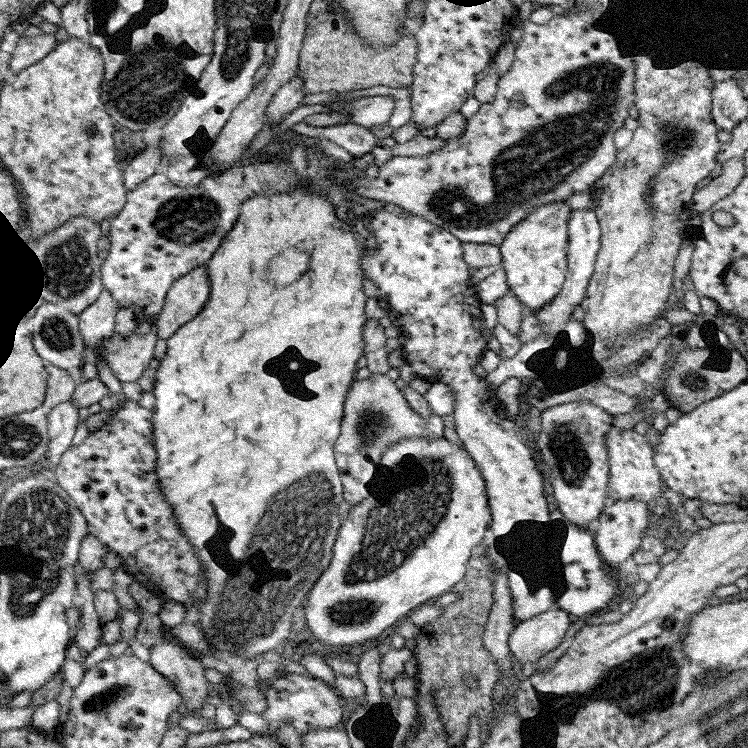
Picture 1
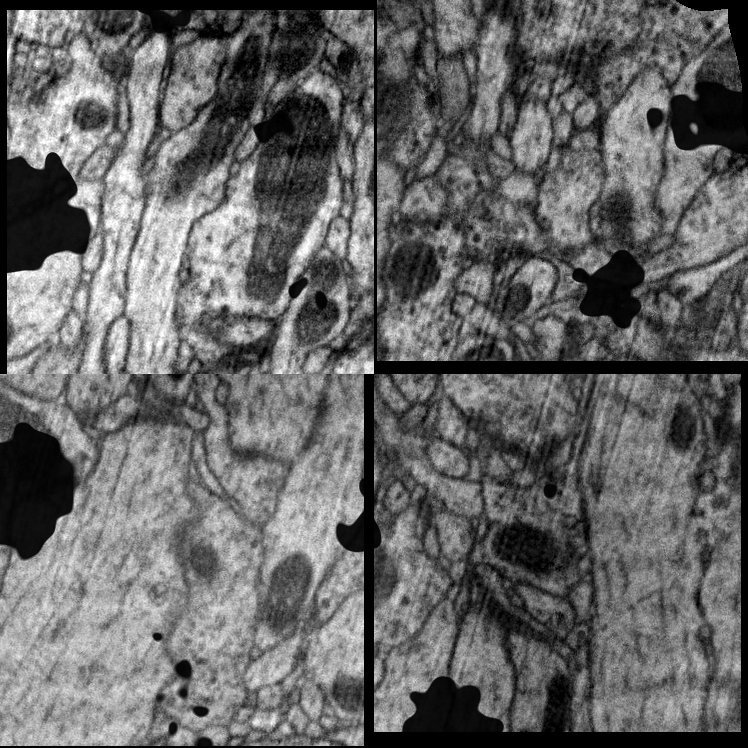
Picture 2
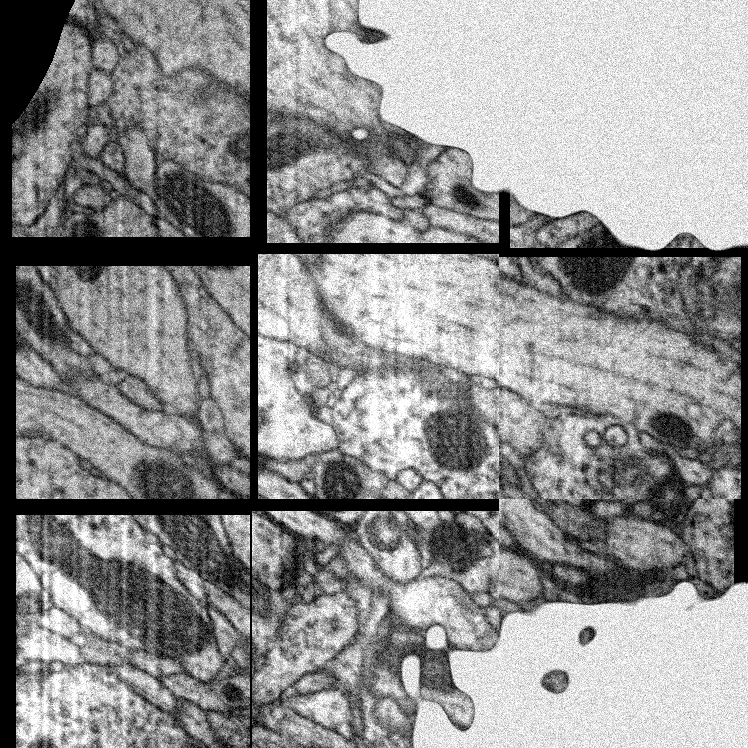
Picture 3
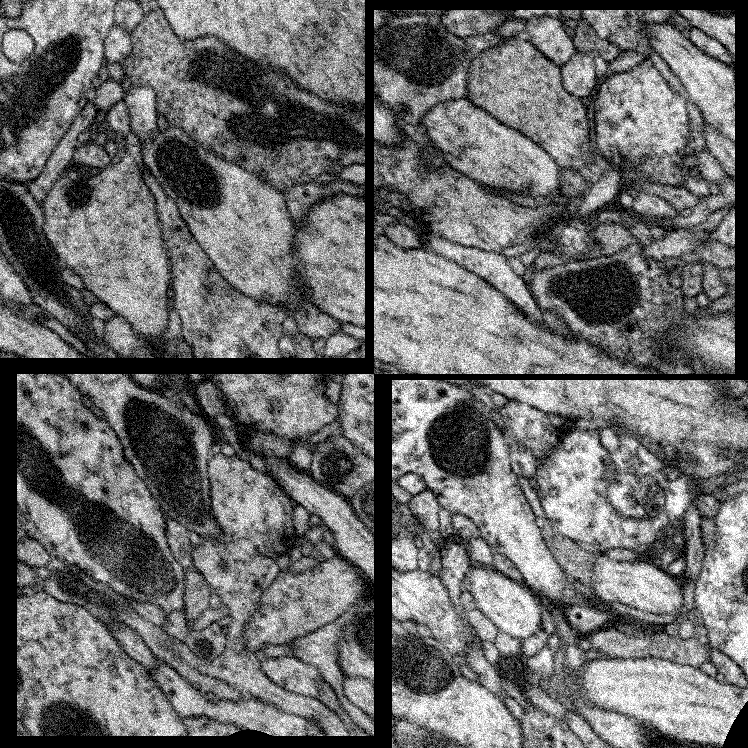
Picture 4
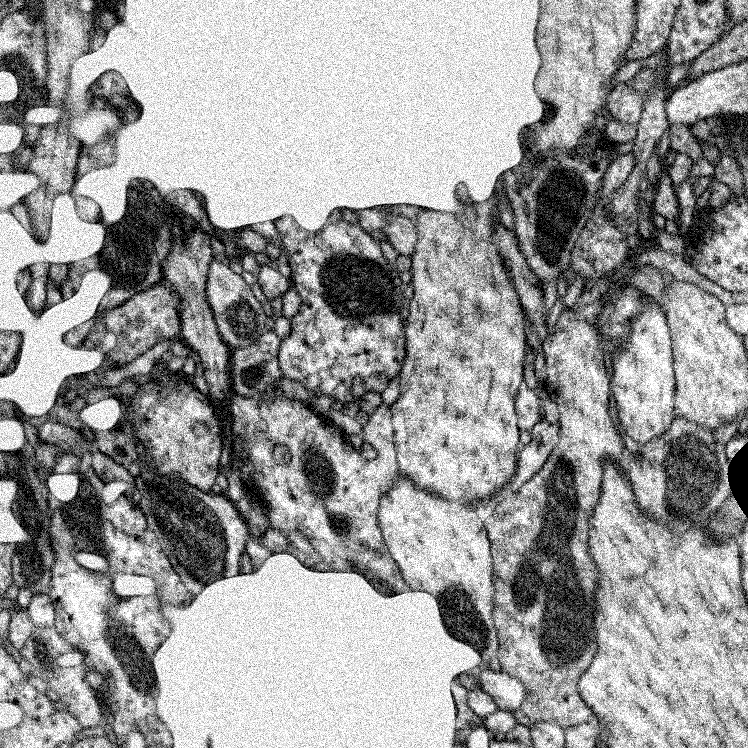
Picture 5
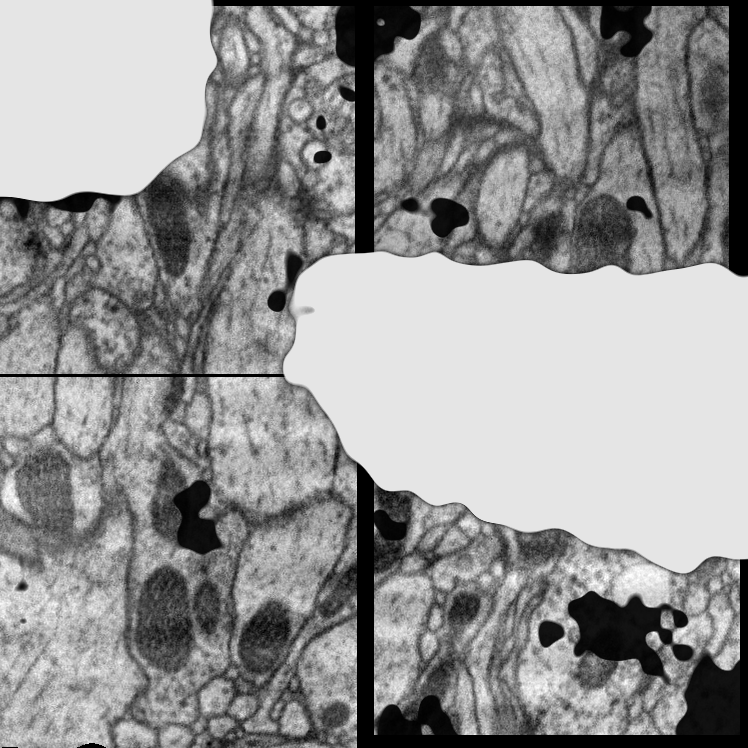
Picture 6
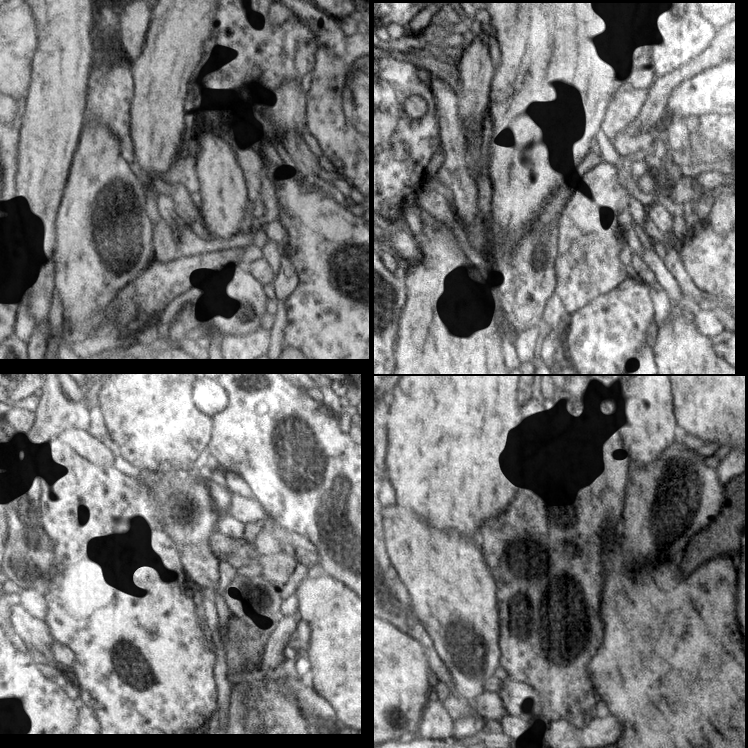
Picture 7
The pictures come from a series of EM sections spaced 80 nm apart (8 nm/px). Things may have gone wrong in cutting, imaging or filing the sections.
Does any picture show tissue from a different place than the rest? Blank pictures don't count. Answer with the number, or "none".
1

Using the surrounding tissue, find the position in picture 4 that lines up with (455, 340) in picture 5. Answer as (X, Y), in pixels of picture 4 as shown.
(427, 326)

